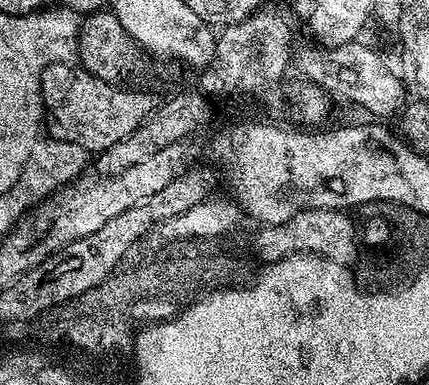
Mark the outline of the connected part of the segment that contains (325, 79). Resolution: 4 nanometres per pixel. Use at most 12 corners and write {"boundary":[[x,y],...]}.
{"boundary":[[362,41],[303,59],[332,100],[398,116],[403,83]]}

